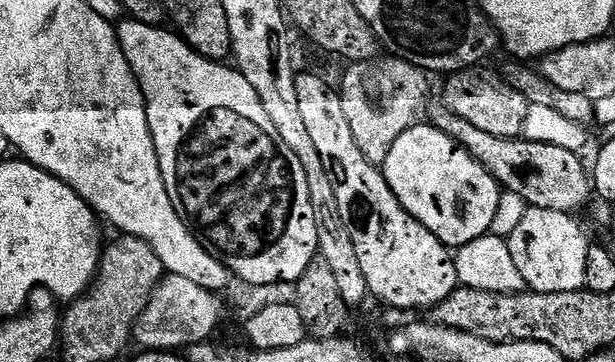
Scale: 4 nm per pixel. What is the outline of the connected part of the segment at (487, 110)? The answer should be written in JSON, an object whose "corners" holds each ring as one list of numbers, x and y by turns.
{"corners":[[490,66,465,68,459,72,449,73,445,77,446,89,443,90,444,107,452,114,472,122,472,126,485,130,487,134,496,134,496,138,517,140,522,136,525,118,528,116,531,104,520,90,512,90,506,79]]}

